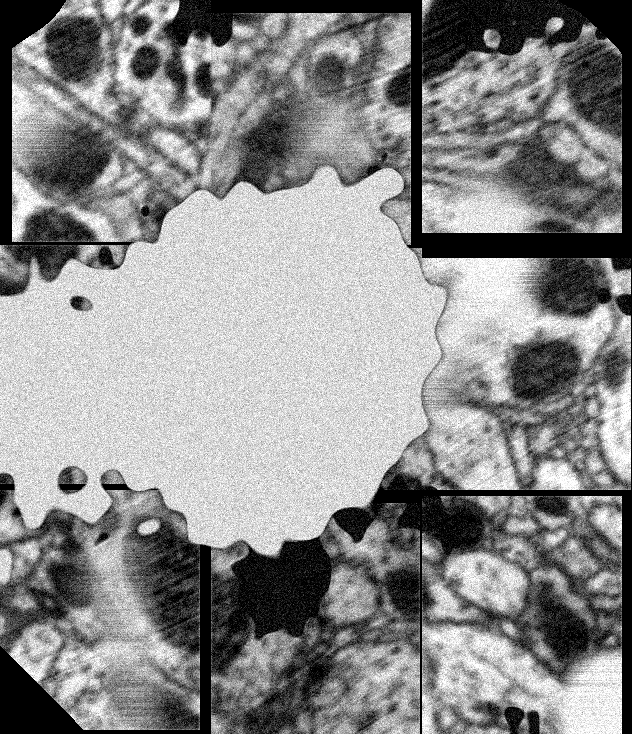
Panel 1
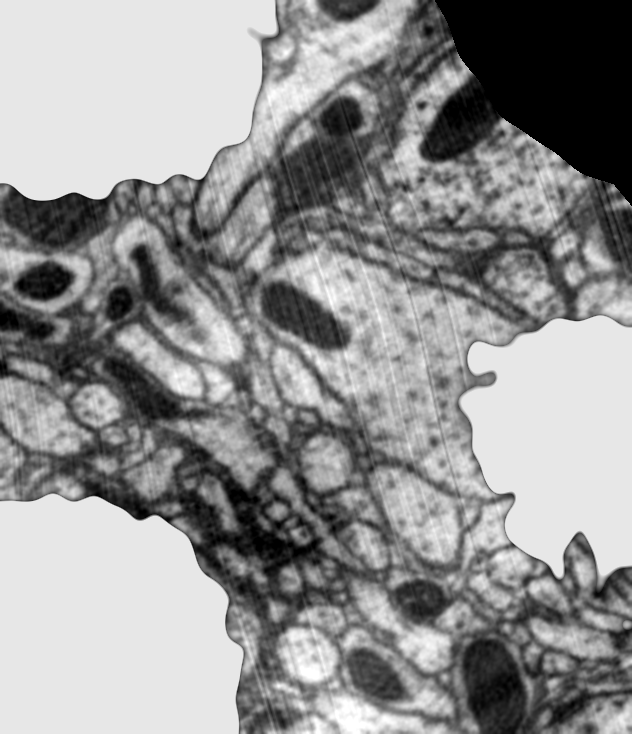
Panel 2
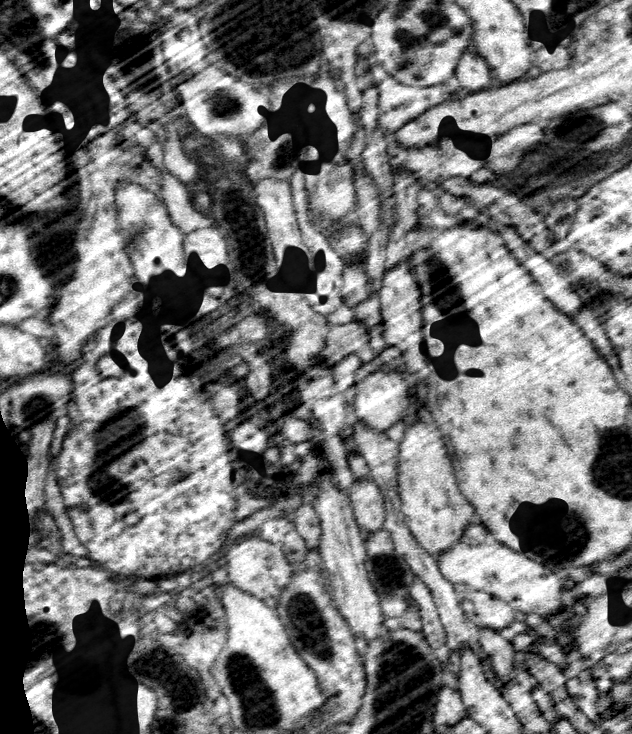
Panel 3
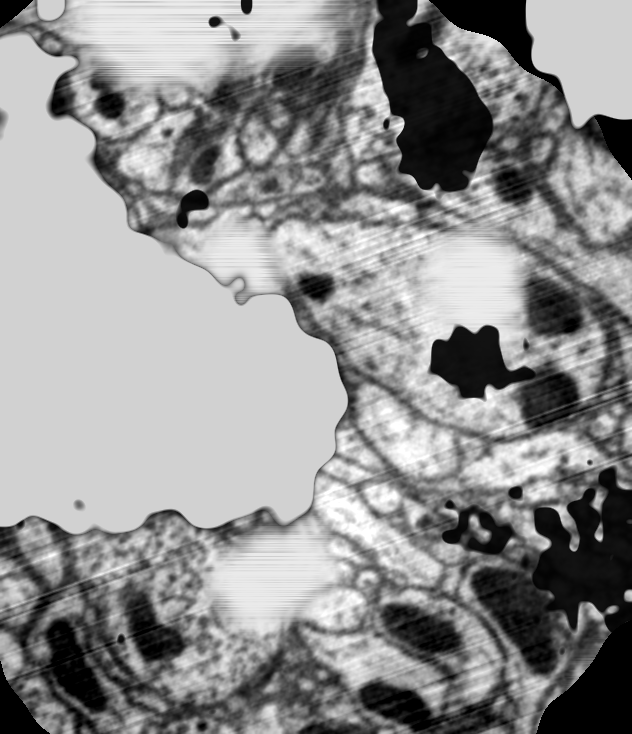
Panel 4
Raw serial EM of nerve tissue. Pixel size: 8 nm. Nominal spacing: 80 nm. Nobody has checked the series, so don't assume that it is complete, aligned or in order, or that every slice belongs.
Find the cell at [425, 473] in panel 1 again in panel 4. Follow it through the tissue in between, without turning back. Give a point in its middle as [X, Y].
[385, 497]

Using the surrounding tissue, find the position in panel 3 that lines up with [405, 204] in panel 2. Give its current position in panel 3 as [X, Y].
[593, 227]

